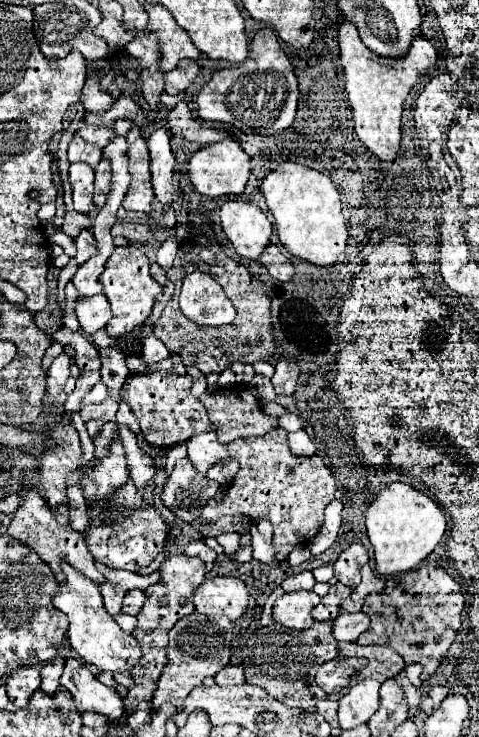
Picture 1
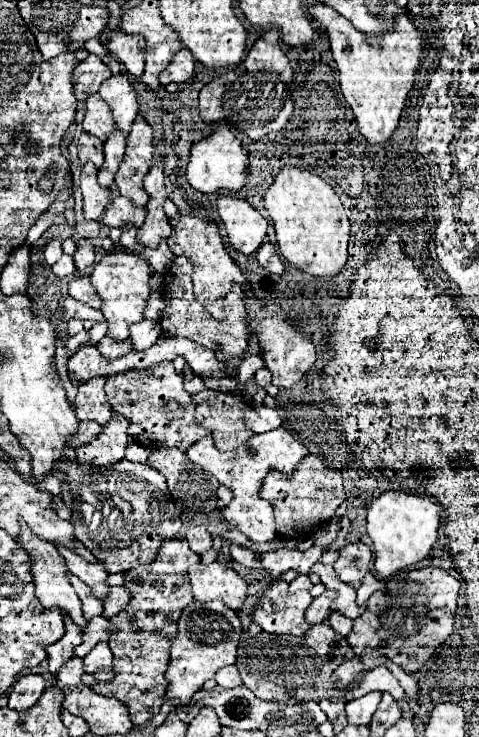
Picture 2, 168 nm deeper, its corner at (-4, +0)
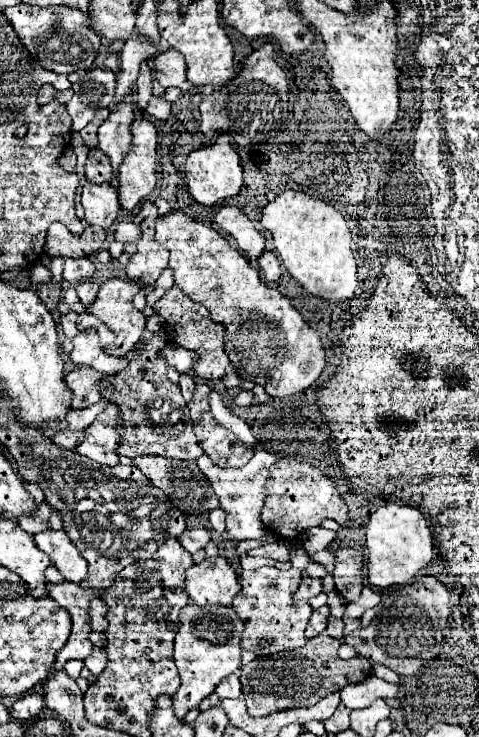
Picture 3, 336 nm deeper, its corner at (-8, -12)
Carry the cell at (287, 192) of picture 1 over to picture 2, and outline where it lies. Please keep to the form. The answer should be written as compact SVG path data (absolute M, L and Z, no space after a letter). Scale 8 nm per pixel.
M284 166L267 189L263 206L276 228L280 254L290 264L320 278L332 278L340 272L348 252L348 218L338 194L324 178L302 168Z

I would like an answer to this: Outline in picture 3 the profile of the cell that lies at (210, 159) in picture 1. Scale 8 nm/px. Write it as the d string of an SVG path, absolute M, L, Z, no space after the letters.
M220 134L212 146L204 146L200 150L190 152L184 164L184 174L188 182L188 192L192 194L192 198L206 206L214 206L218 202L224 202L226 198L236 196L242 186L240 156L232 148L230 138L226 134Z

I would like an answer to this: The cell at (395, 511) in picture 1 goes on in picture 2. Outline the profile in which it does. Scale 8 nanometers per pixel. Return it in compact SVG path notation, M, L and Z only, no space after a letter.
M392 490L380 494L368 508L368 536L374 544L374 568L378 576L388 578L398 570L414 566L426 558L438 538L440 528L440 506L430 498Z

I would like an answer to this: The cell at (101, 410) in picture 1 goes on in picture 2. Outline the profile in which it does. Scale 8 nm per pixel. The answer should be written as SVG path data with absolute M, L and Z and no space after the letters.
M92 378L80 386L76 396L76 416L78 420L94 420L98 424L108 424L112 418L112 408L104 392L106 378Z

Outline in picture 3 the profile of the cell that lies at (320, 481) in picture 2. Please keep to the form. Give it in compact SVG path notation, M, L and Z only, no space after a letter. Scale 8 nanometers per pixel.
M280 458L269 468L266 484L267 496L260 520L264 528L282 540L298 540L308 528L318 526L322 520L332 518L338 524L348 520L348 506L340 498L336 484L318 468L298 462L294 458Z

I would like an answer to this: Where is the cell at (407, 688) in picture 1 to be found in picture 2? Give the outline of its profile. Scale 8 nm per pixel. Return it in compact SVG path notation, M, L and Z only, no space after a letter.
M378 666L378 668L366 670L362 680L360 680L360 684L348 688L344 698L346 700L354 700L354 698L360 698L360 696L364 696L366 692L372 692L372 690L390 692L396 700L406 700L406 692L402 690L398 678L386 666Z

